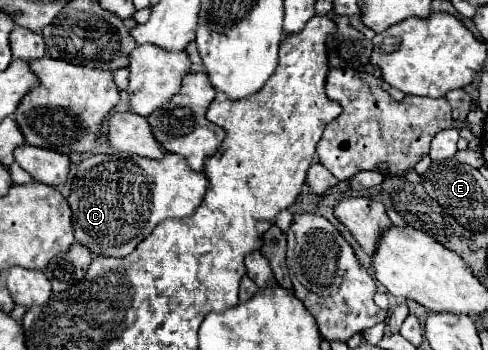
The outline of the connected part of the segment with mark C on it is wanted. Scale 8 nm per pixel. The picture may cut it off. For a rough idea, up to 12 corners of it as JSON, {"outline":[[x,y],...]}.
{"outline":[[95,154],[67,198],[75,240],[127,256],[205,196],[177,154]]}

